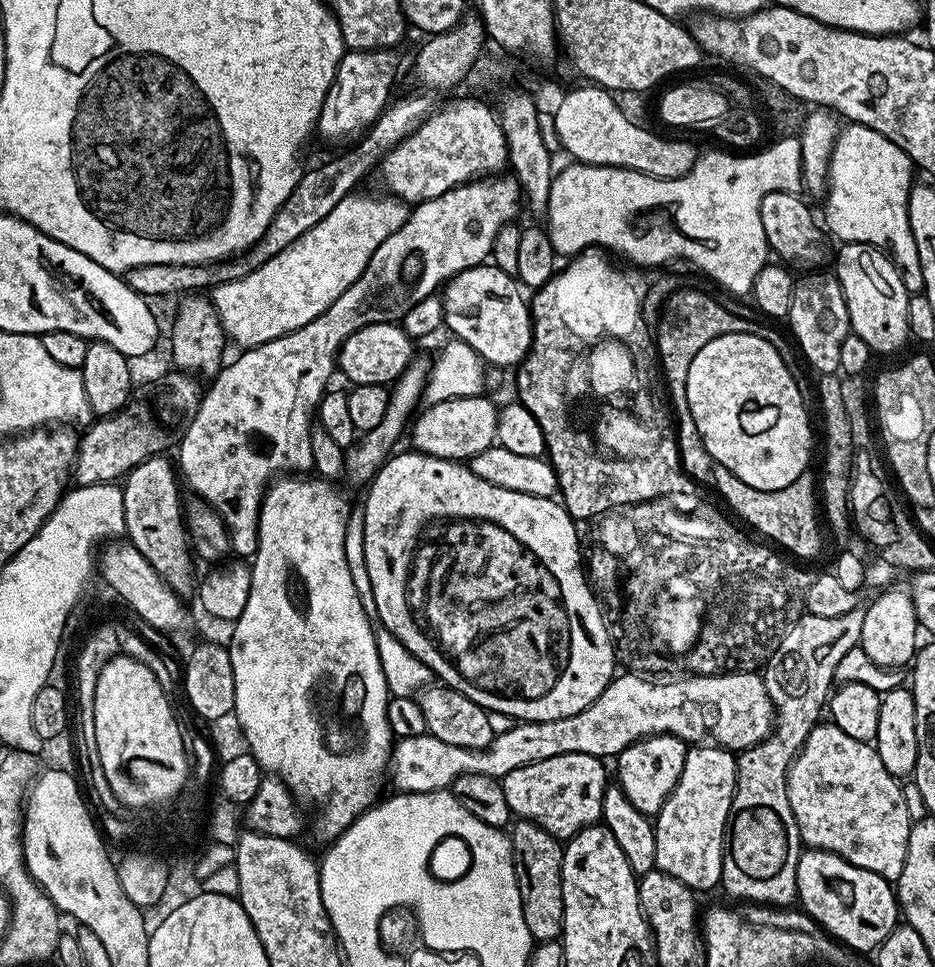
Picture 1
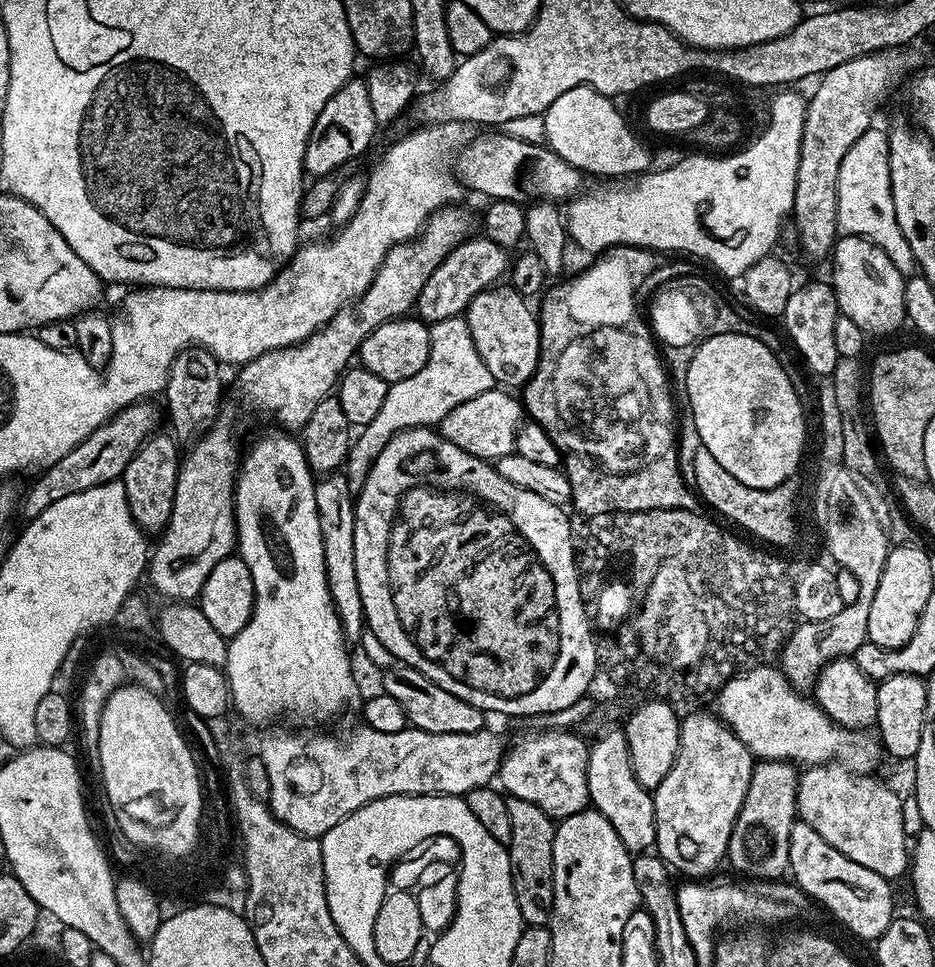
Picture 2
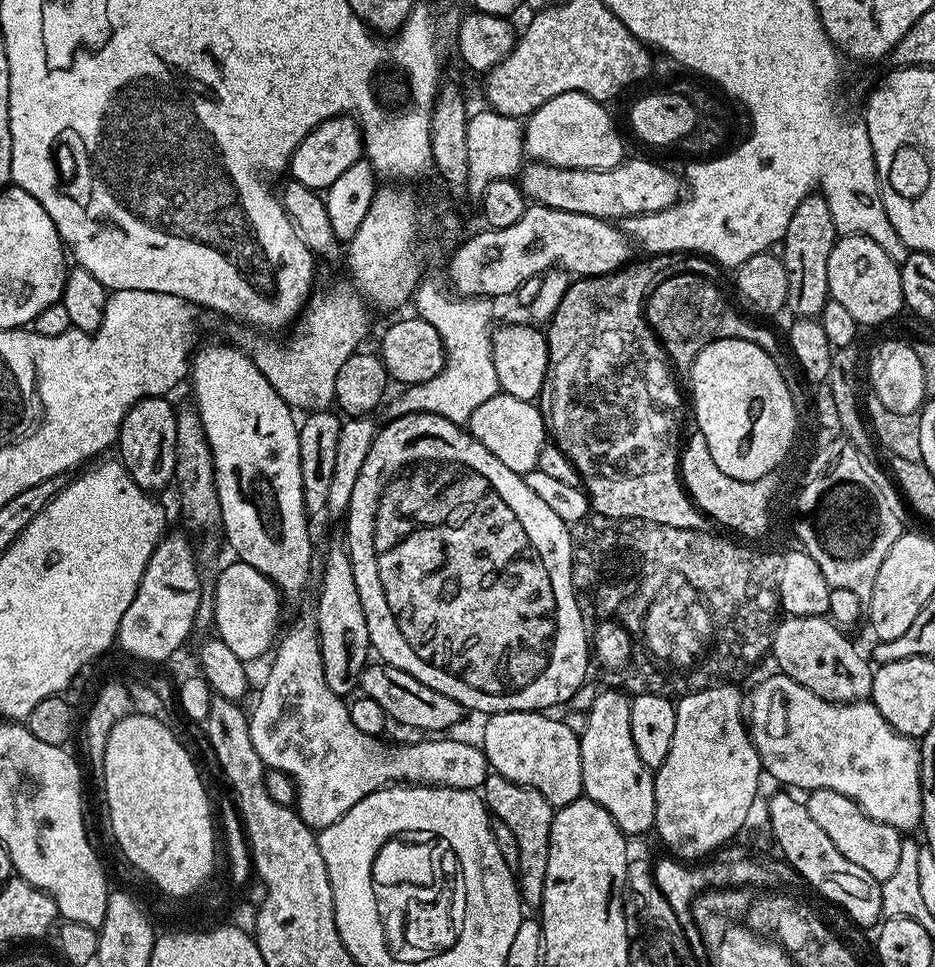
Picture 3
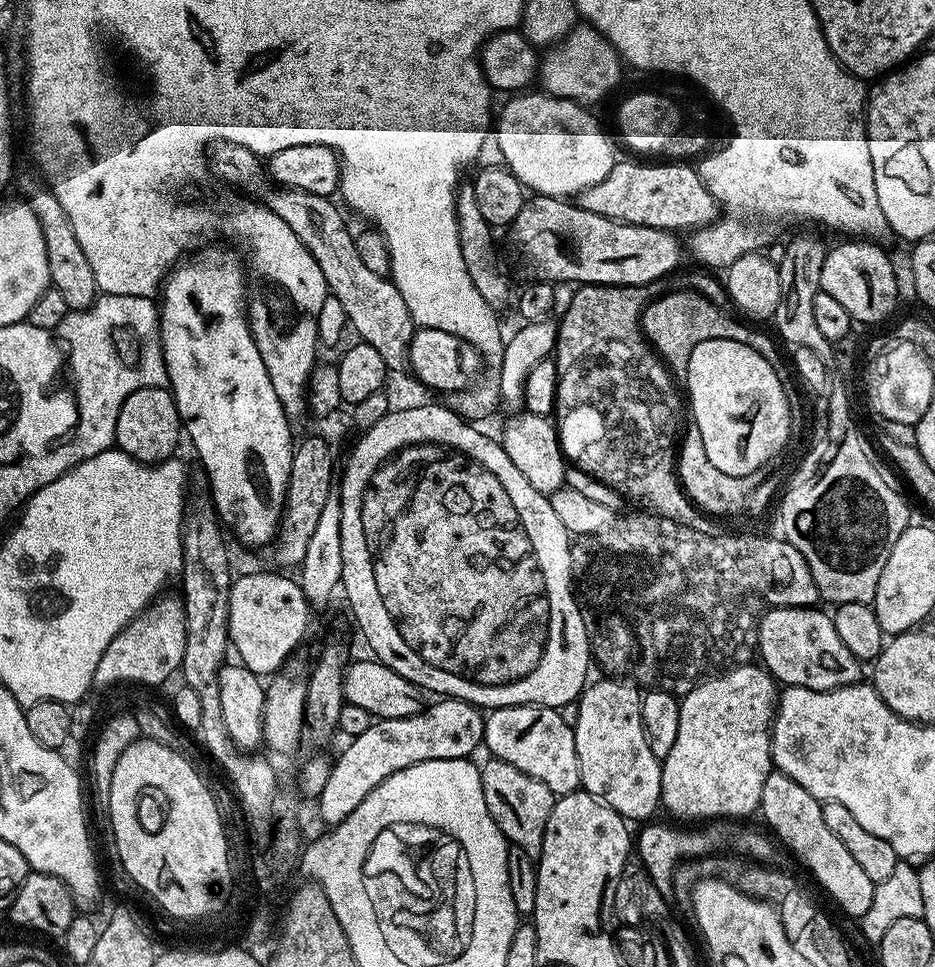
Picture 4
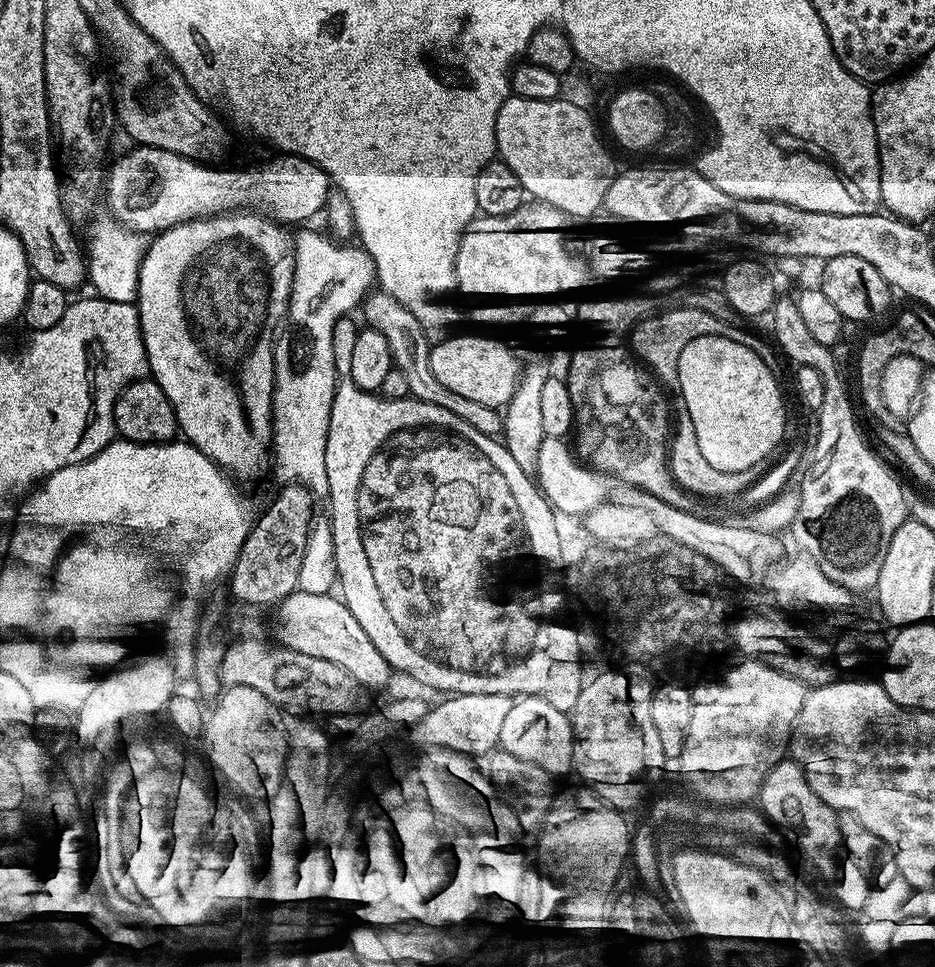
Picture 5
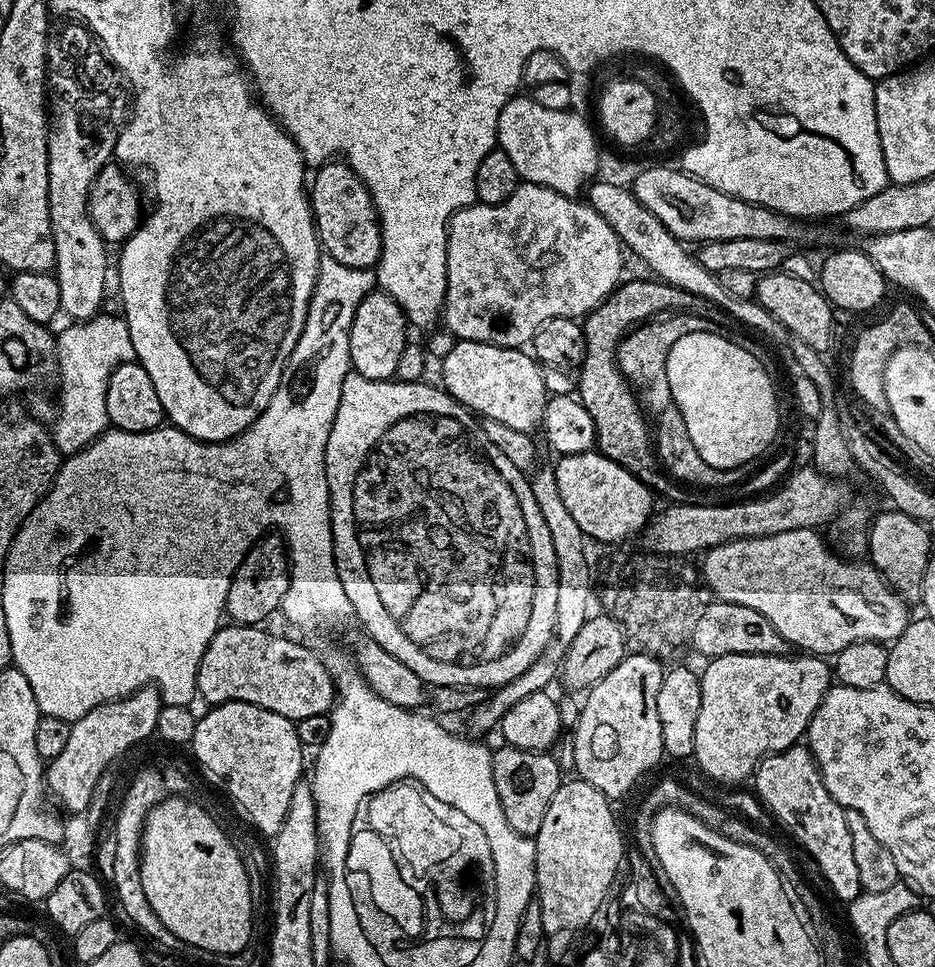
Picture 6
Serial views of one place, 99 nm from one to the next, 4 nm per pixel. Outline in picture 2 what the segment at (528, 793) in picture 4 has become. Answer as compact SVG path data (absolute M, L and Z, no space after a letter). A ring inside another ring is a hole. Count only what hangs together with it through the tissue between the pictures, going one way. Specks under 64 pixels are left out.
M508 796L507 801L510 810L510 842L506 847L514 898L525 925L542 928L551 921L554 906L554 834L557 821L538 810L534 802L522 802L522 798L513 796Z

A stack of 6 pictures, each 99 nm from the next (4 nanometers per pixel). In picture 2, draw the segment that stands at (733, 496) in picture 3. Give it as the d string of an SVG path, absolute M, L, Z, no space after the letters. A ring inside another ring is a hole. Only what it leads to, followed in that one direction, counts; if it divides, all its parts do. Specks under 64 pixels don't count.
M690 410L681 411L678 416L678 459L680 475L683 476L685 484L691 486L695 495L699 499L701 496L713 508L713 510L711 509L713 513L721 512L726 519L733 520L738 527L745 528L750 535L757 536L758 539L765 540L768 544L792 544L795 542L796 492L791 488L793 485L785 482L779 484L777 488L751 488L738 482L738 478L734 478L734 474L730 474L730 470L726 470L726 466L722 466L722 462L718 462L718 458L714 458L710 454L710 450L706 450L706 446L700 440L698 430L694 426L694 414Z

